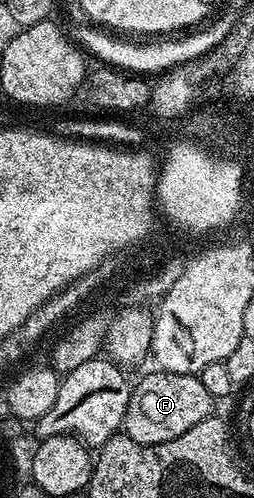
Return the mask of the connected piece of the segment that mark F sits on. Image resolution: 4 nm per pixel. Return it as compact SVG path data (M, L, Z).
M153 371L139 385L133 386L128 411L124 422L124 432L136 443L159 445L184 435L191 427L196 427L205 417L215 412L216 398L208 393L198 375L189 373L163 373Z

